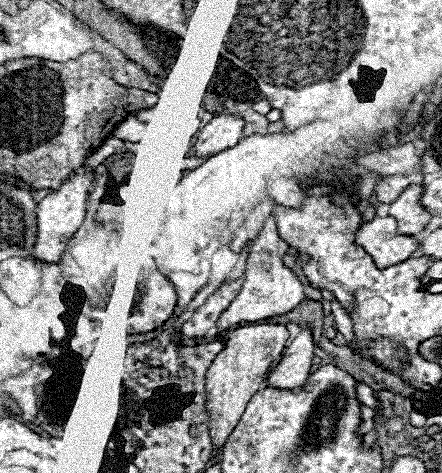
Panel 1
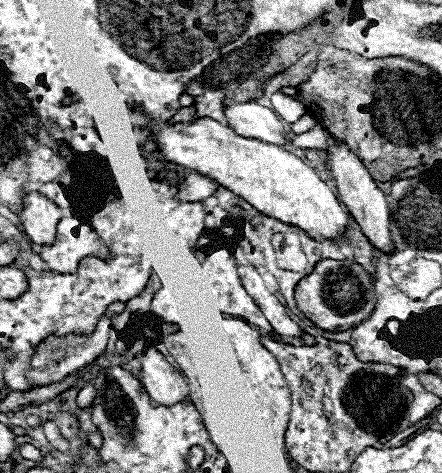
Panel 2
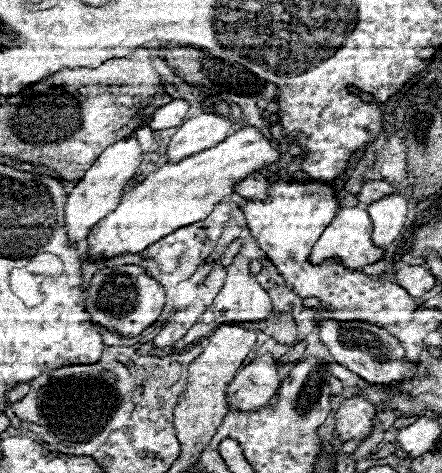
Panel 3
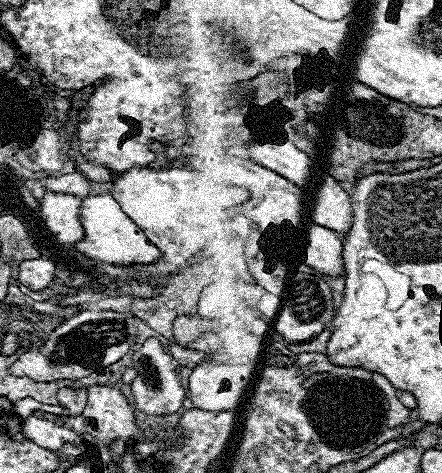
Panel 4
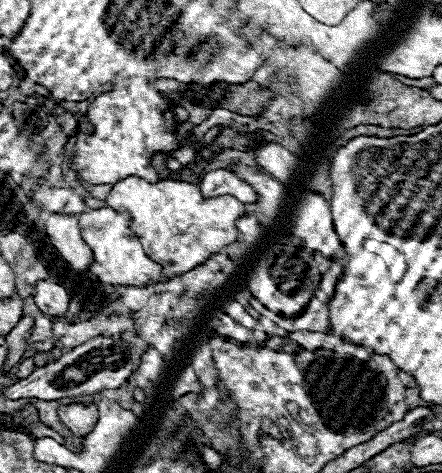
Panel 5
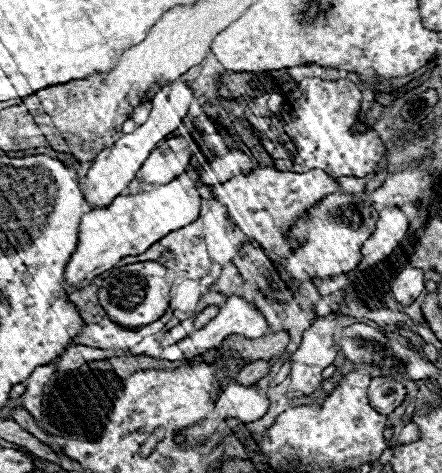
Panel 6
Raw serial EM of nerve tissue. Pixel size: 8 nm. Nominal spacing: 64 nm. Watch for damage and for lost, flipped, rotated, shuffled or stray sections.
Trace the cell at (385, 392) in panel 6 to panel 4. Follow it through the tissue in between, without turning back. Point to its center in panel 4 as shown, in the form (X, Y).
(73, 400)

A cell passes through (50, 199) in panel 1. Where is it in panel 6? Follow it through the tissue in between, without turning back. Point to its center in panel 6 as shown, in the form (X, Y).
(115, 168)

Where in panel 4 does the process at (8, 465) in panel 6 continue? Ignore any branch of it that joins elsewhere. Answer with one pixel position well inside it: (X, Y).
(435, 465)

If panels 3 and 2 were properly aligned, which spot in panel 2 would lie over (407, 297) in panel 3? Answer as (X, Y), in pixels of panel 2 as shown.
(20, 302)

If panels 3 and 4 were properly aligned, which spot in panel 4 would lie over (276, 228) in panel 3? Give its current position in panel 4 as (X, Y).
(187, 221)

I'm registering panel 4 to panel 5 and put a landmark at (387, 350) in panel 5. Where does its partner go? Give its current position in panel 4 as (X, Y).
(385, 368)

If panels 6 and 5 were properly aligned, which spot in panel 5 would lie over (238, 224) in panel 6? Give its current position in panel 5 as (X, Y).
(227, 241)

